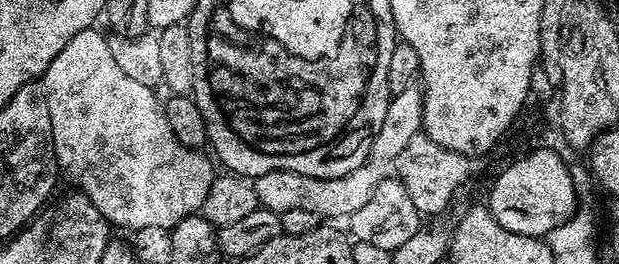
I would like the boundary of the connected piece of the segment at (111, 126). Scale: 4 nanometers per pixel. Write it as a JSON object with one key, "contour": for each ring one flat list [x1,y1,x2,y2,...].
{"contour":[[88,28,84,32,80,32,76,36,72,36,72,40,68,40,68,44,64,44,64,48,60,52,60,56,56,56,52,60,52,64,48,64,45,74,42,75,40,81,46,88,46,99,48,100,48,116,52,116,52,140,54,141,54,158,58,162,59,171,63,175,66,174,75,182,77,189,81,193,88,196,88,200,95,206,103,218,115,227,127,226,127,231,133,232,140,228,164,228,170,230,178,222,186,217,193,215,195,212,201,211,204,196,208,196,208,188,213,184,216,177,214,171,215,163,202,155,203,151,198,148,191,148,189,145,183,144,174,134,172,124,166,119,166,112,163,103,158,102,158,98,153,89,144,84,140,84,136,80,132,80,132,76,120,70,120,64,116,64,116,56,112,56,112,52,106,43,107,35,97,34,97,29]]}

